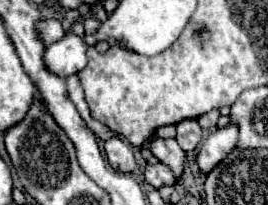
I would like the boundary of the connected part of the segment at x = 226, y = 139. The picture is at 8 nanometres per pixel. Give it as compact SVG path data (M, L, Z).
M231 122L225 129L220 129L215 133L211 133L197 155L197 163L201 167L203 173L209 173L221 159L225 159L229 153L236 147L236 139L238 138L238 126Z

